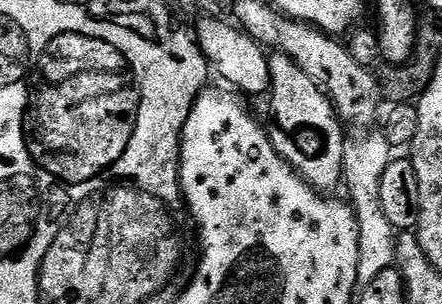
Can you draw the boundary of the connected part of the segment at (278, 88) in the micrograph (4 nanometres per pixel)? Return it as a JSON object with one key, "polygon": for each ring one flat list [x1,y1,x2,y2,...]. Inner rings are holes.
{"polygon":[[274,53,269,56,269,61,268,100,270,99,270,111,274,114,274,124,269,124,268,134,272,145,276,153,280,153,282,160,294,168,311,187,323,193,329,192,329,187,334,187,337,183,339,186,343,182,342,162,344,161,344,145,347,141,347,136,342,135,344,124,335,113,330,98,320,89,320,85,316,85,316,81,312,81,312,77,308,77,308,73,304,73,304,69,296,65,296,61,292,61,292,57]]}

